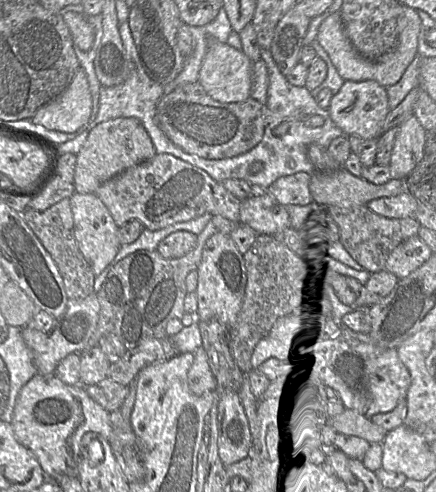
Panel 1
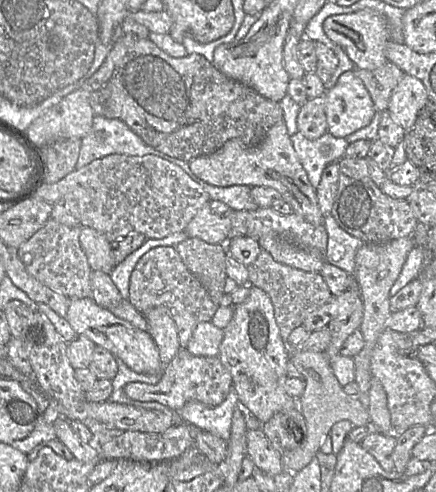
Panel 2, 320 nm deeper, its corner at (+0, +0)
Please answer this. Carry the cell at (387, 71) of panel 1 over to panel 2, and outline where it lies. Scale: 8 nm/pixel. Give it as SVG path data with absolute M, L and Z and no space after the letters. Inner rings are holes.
M372 9L329 16L323 22L323 30L331 41L346 52L355 68L374 70L388 61L385 48L391 40L389 27L385 17Z

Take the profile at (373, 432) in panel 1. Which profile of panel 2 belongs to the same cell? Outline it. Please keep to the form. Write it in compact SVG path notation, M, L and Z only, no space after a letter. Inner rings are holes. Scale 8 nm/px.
M295 349L291 354L291 365L302 375L305 383L305 389L297 399L297 407L306 422L307 439L301 447L280 454L284 471L296 473L307 466L320 452L321 443L329 435L333 425L346 420L351 422L354 427L363 426L369 422L369 414L359 399L353 398L344 392L344 387L340 385L335 377L330 358L325 352Z

